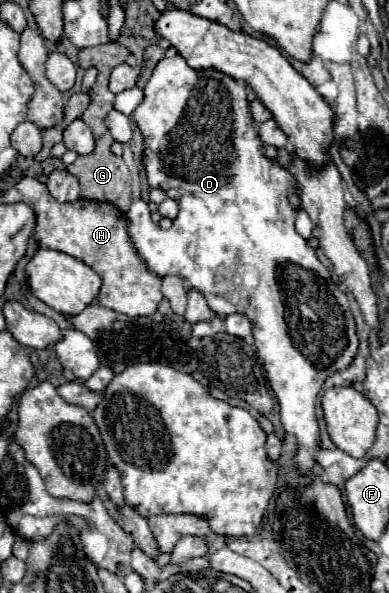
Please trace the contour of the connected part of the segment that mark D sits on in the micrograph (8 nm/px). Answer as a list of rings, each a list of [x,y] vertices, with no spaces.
[[[179,54],[169,58],[162,58],[161,61],[156,64],[146,88],[144,88],[144,102],[136,108],[134,112],[134,122],[138,126],[138,130],[142,132],[144,136],[144,168],[146,168],[146,176],[148,176],[148,184],[150,188],[162,188],[170,198],[174,198],[180,206],[180,212],[178,216],[174,218],[172,228],[163,230],[152,222],[150,218],[150,210],[148,210],[148,204],[144,200],[134,200],[130,210],[126,212],[126,218],[130,220],[128,222],[128,236],[138,252],[138,256],[144,260],[144,264],[150,268],[150,272],[154,272],[156,276],[168,276],[168,274],[176,274],[182,278],[184,282],[184,288],[186,290],[192,290],[196,288],[198,292],[204,294],[204,298],[208,300],[208,306],[216,312],[216,314],[244,314],[248,316],[248,320],[253,326],[253,337],[256,348],[258,348],[258,356],[262,358],[262,364],[264,364],[264,370],[266,370],[266,376],[268,376],[268,382],[270,382],[270,388],[272,392],[276,394],[278,402],[280,402],[280,416],[282,416],[282,424],[284,424],[284,430],[292,436],[296,436],[300,448],[298,448],[298,454],[296,454],[296,466],[300,472],[312,468],[314,460],[316,460],[316,452],[318,452],[318,420],[316,420],[316,398],[318,398],[318,392],[324,384],[324,380],[328,376],[332,376],[336,370],[342,370],[346,368],[356,350],[358,350],[358,336],[356,336],[356,328],[354,328],[354,318],[352,318],[352,312],[348,310],[348,302],[344,302],[344,306],[340,308],[338,304],[338,286],[330,280],[330,272],[322,266],[322,262],[316,258],[316,250],[294,230],[294,220],[296,220],[296,208],[290,204],[288,196],[290,194],[296,194],[296,188],[300,188],[296,184],[296,178],[286,170],[286,168],[280,168],[280,164],[276,160],[270,160],[264,156],[264,148],[262,148],[262,142],[260,142],[260,136],[258,136],[258,126],[256,122],[252,120],[252,114],[250,114],[250,106],[248,106],[248,100],[246,100],[246,88],[244,84],[238,84],[234,78],[222,74],[222,72],[216,72],[216,70],[192,70]]]

